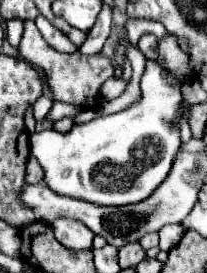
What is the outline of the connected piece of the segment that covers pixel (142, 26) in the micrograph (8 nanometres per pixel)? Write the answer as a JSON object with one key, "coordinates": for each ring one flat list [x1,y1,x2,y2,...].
{"coordinates":[[127,20,127,33,128,39,135,44,139,38,141,38,141,34,145,34,145,32,151,32,151,34,155,34,159,40,161,38,165,38,169,32,161,26,161,24,157,24,157,22,151,22,151,20]]}

